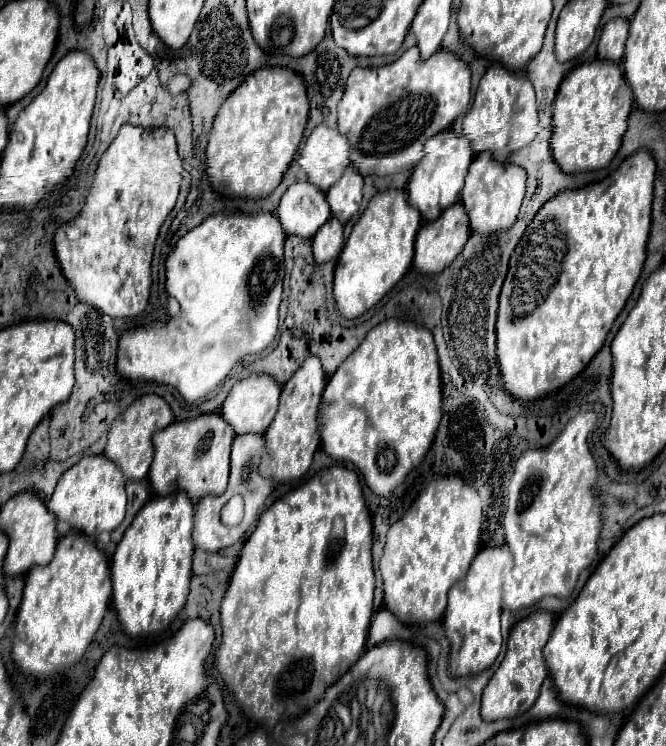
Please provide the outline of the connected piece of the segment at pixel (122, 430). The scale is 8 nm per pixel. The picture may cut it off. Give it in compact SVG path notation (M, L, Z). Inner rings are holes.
M148 394L132 402L112 424L108 432L108 444L106 444L106 456L118 464L122 474L128 480L144 480L150 472L150 464L154 458L154 448L152 448L152 434L156 430L164 430L170 422L174 422L174 414L170 406L156 394Z

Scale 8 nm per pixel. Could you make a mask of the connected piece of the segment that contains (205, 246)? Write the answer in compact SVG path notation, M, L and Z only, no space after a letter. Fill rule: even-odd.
M220 212L182 236L166 260L166 292L180 304L180 318L124 332L118 340L116 370L124 378L154 380L174 386L186 402L208 396L244 356L262 352L276 336L284 280L286 232L272 212Z

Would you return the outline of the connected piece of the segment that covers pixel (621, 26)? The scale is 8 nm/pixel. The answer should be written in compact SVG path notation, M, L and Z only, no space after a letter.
M614 18L602 28L602 36L598 42L598 58L620 62L624 56L624 44L628 40L628 20Z

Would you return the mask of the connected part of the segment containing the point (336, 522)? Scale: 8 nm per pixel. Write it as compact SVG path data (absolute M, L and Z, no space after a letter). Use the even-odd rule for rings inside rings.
M344 466L320 470L298 490L262 512L222 600L222 644L216 652L216 670L250 720L272 728L278 720L304 714L362 656L374 600L370 520L358 474Z

